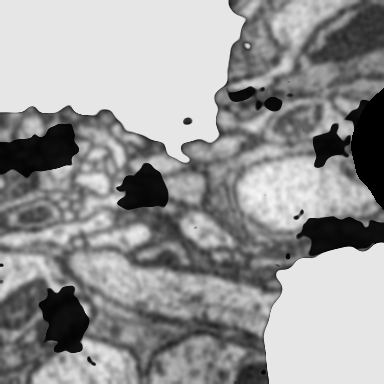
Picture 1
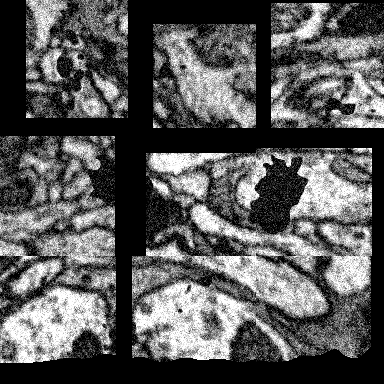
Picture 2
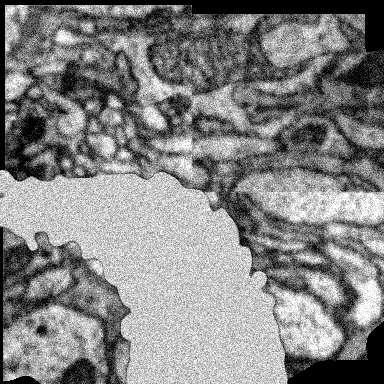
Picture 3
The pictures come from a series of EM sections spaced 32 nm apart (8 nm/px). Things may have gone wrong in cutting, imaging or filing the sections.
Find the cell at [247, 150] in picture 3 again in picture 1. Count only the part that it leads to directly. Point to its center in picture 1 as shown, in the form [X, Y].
[227, 145]

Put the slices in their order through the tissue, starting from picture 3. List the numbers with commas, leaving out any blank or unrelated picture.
3, 1, 2

